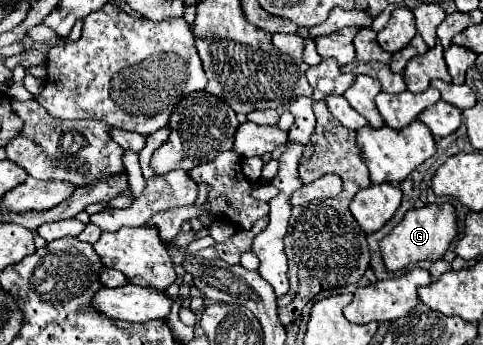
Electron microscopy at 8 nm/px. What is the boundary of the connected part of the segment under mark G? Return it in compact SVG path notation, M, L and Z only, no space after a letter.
M450 202L442 204L426 204L424 208L412 208L402 222L380 240L382 260L388 272L396 272L406 268L408 264L420 260L440 260L444 252L450 248L450 242L456 236L456 212Z

